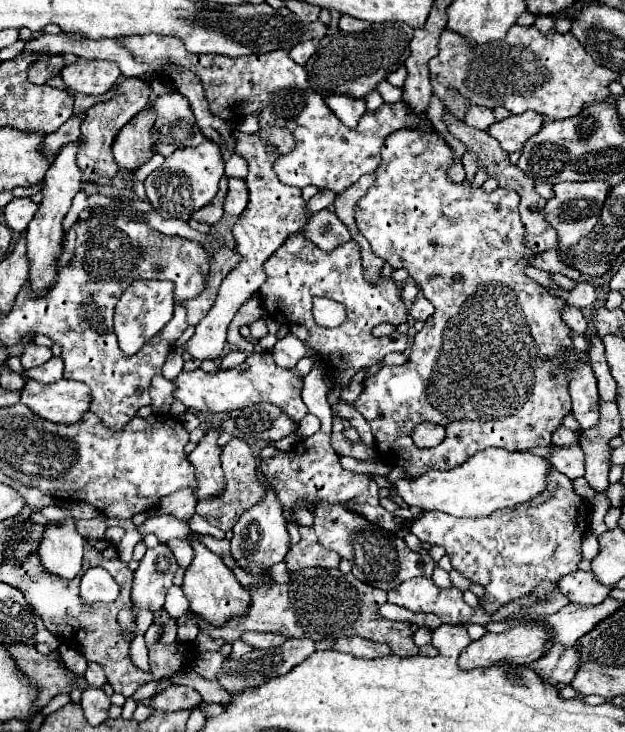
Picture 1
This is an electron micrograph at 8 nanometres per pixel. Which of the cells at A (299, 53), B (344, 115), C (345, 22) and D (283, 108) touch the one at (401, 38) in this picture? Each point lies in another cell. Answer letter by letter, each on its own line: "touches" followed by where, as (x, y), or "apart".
A: touches (312, 54)
B: touches (345, 95)
C: touches (356, 31)
D: touches (310, 85)

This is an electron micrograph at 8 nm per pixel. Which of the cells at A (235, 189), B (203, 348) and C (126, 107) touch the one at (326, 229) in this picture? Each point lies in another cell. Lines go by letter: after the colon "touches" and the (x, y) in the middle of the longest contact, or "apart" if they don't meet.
A: apart
B: touches (308, 221)
C: apart

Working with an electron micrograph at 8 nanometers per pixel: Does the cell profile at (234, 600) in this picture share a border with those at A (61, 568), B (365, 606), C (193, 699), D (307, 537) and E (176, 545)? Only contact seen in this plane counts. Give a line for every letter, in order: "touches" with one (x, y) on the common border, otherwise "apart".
A: apart
B: touches (230, 617)
C: apart
D: apart
E: touches (192, 552)

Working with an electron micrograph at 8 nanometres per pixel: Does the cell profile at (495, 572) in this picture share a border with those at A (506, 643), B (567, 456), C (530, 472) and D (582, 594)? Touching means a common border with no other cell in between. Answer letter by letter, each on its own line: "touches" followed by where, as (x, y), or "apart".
A: apart
B: touches (560, 471)
C: touches (495, 510)
D: touches (566, 575)

